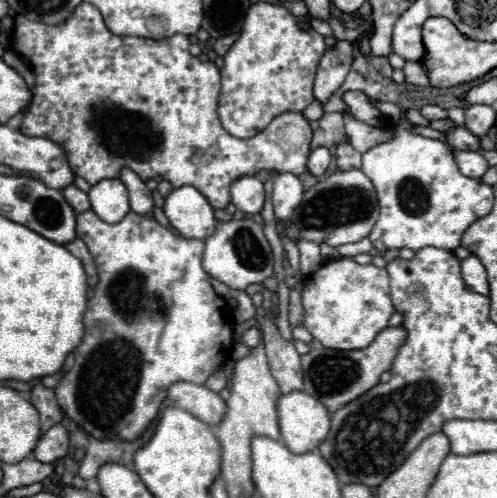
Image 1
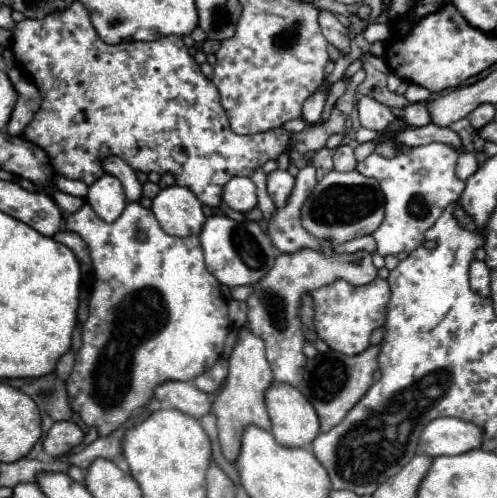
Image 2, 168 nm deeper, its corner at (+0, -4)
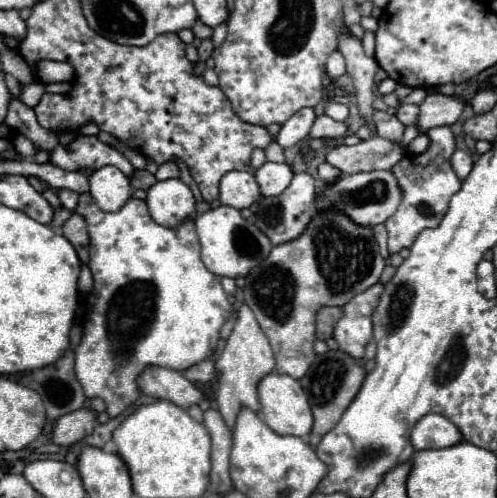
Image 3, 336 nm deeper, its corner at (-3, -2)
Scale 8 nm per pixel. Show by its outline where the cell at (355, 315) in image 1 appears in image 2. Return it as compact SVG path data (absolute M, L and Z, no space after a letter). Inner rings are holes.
M376 278L364 286L352 286L346 280L336 280L324 288L318 288L312 292L312 300L314 300L314 328L320 340L324 340L332 350L354 356L364 352L370 346L370 336L376 328L384 326L384 308L388 308L388 296L390 296L390 288L388 282L384 278Z

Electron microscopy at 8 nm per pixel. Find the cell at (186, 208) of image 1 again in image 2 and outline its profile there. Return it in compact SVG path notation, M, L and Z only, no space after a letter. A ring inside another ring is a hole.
M170 186L152 200L152 212L162 230L170 236L198 236L204 226L202 202L190 188Z

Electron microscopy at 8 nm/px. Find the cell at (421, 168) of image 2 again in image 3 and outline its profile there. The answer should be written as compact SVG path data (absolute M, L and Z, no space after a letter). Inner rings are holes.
M449 126L431 128L427 136L431 138L431 146L427 148L427 152L419 156L407 154L391 168L403 190L403 202L399 204L397 212L385 222L387 232L389 232L389 252L391 254L401 252L403 248L409 248L419 236L419 232L439 226L439 222L443 220L443 214L447 212L451 196L461 186L461 180L455 176L451 168L451 154L455 152L455 138L453 138L451 128Z

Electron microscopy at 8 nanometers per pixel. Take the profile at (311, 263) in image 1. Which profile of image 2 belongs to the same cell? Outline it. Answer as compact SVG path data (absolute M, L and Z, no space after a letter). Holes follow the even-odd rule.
M274 170L272 174L268 174L268 194L278 208L284 208L284 204L288 204L292 190L294 190L294 178L288 172Z

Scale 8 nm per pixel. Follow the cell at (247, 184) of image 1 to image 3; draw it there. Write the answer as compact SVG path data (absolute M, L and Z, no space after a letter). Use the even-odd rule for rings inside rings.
M227 172L219 182L219 200L221 204L233 206L237 210L249 208L257 198L261 196L259 184L253 176L253 172Z

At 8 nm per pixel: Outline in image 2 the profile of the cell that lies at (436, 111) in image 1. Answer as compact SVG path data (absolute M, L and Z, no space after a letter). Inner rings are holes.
M410 104L404 108L404 120L412 126L426 126L432 122L432 116L426 104Z

